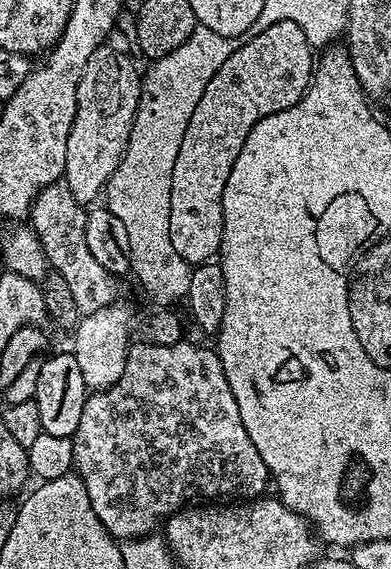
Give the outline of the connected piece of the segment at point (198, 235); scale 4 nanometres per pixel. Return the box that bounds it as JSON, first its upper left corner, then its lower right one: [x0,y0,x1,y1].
[169,21,313,267]

